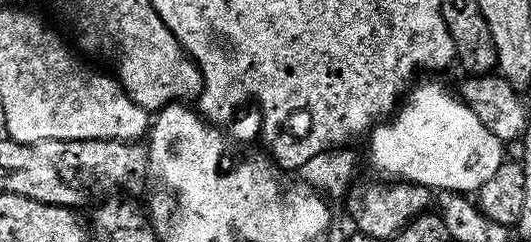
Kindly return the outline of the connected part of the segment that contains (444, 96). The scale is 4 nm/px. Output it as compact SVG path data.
M422 82L407 95L408 103L399 107L396 122L381 121L371 131L368 158L373 168L384 177L381 179L389 183L471 195L485 186L498 168L502 168L506 160L505 143L500 142L455 93L448 94L442 83Z

